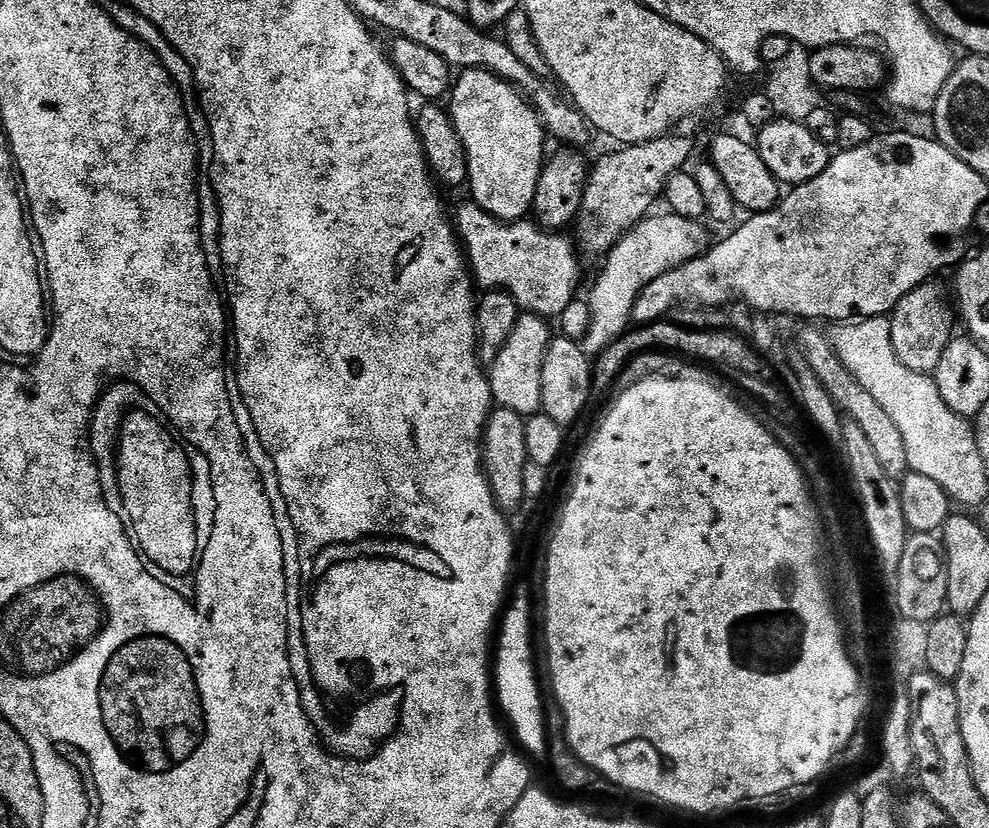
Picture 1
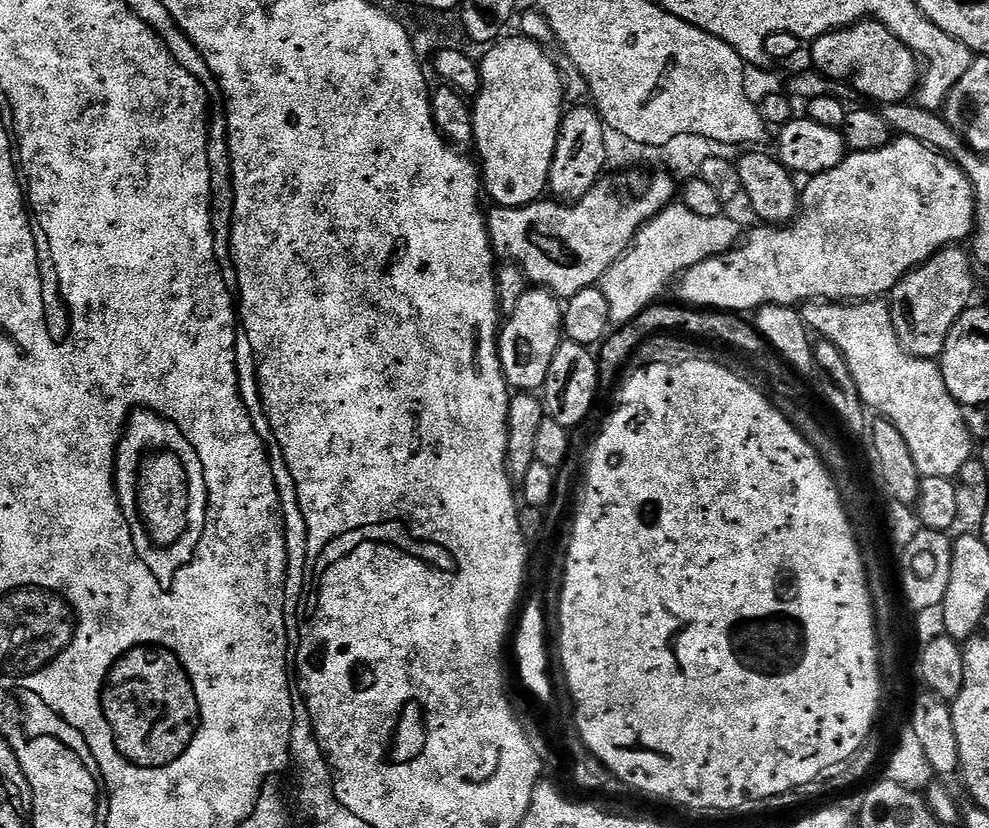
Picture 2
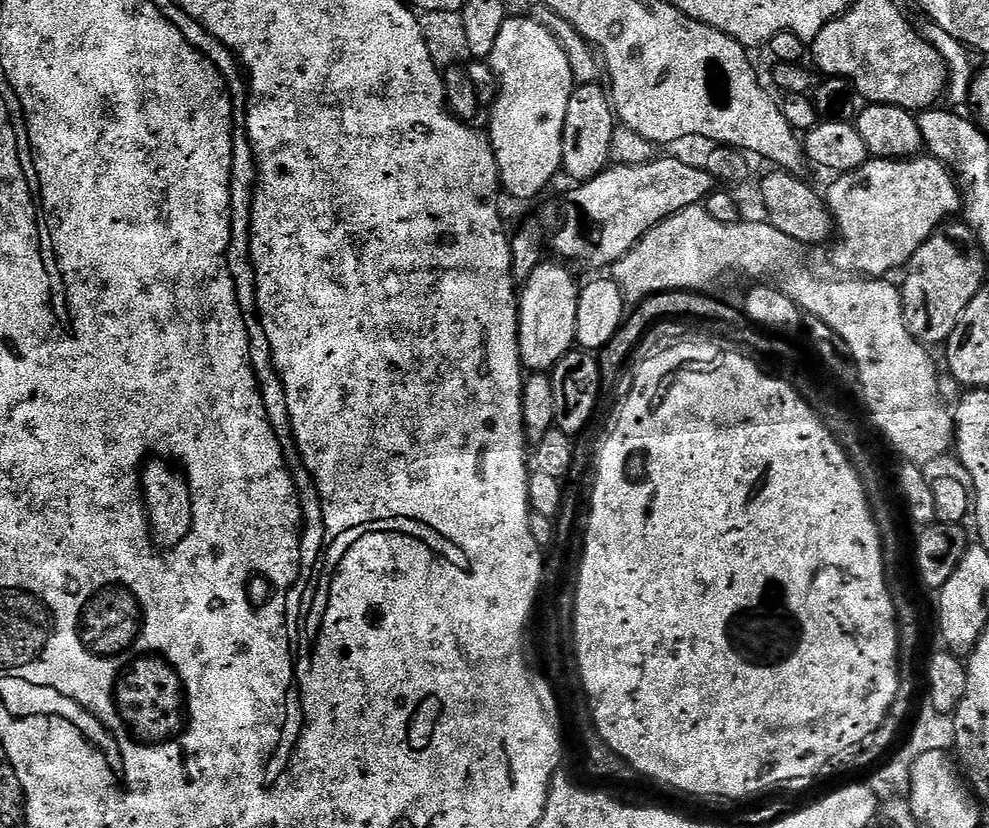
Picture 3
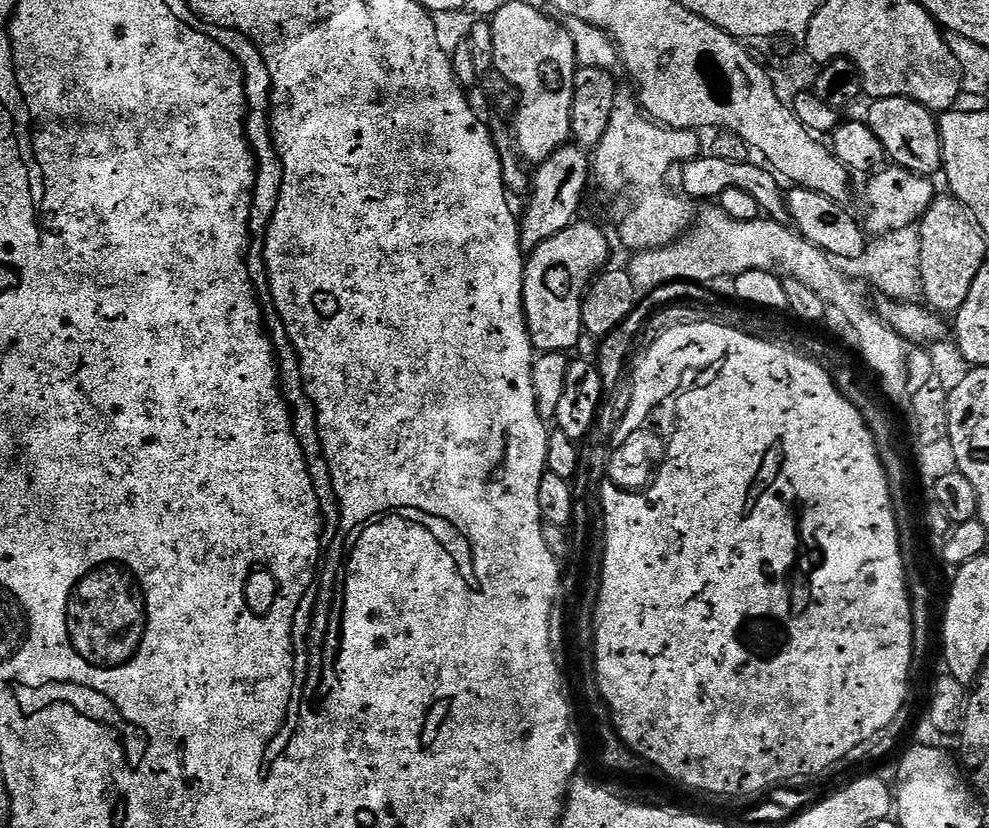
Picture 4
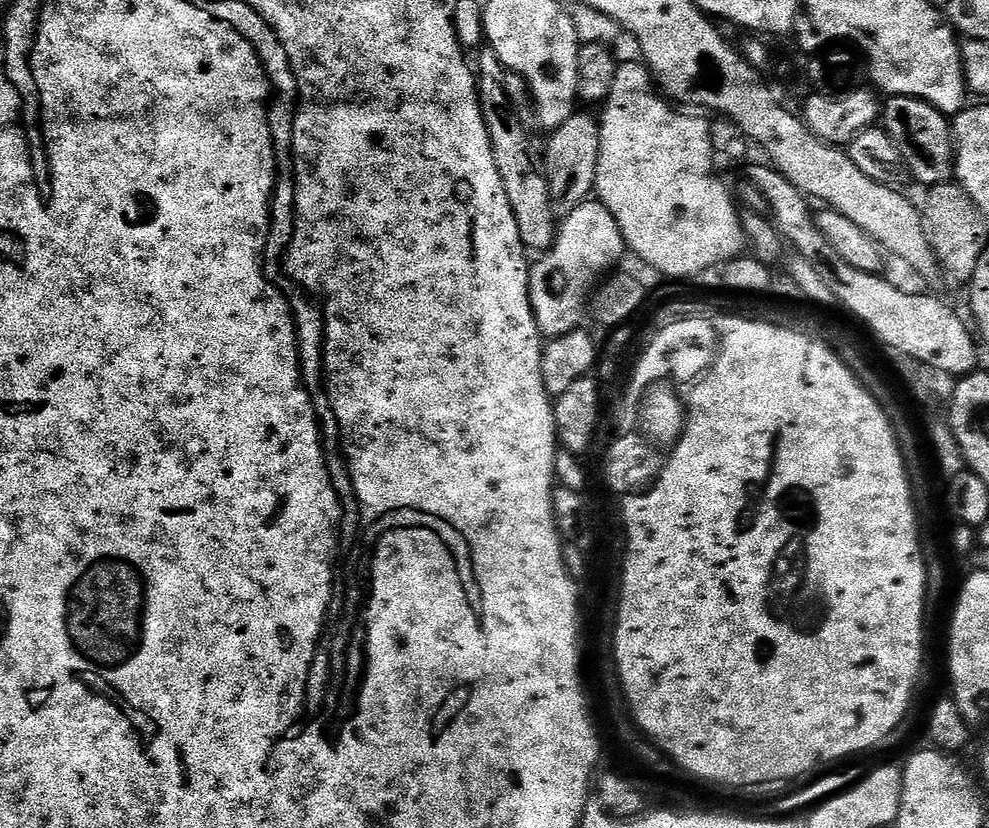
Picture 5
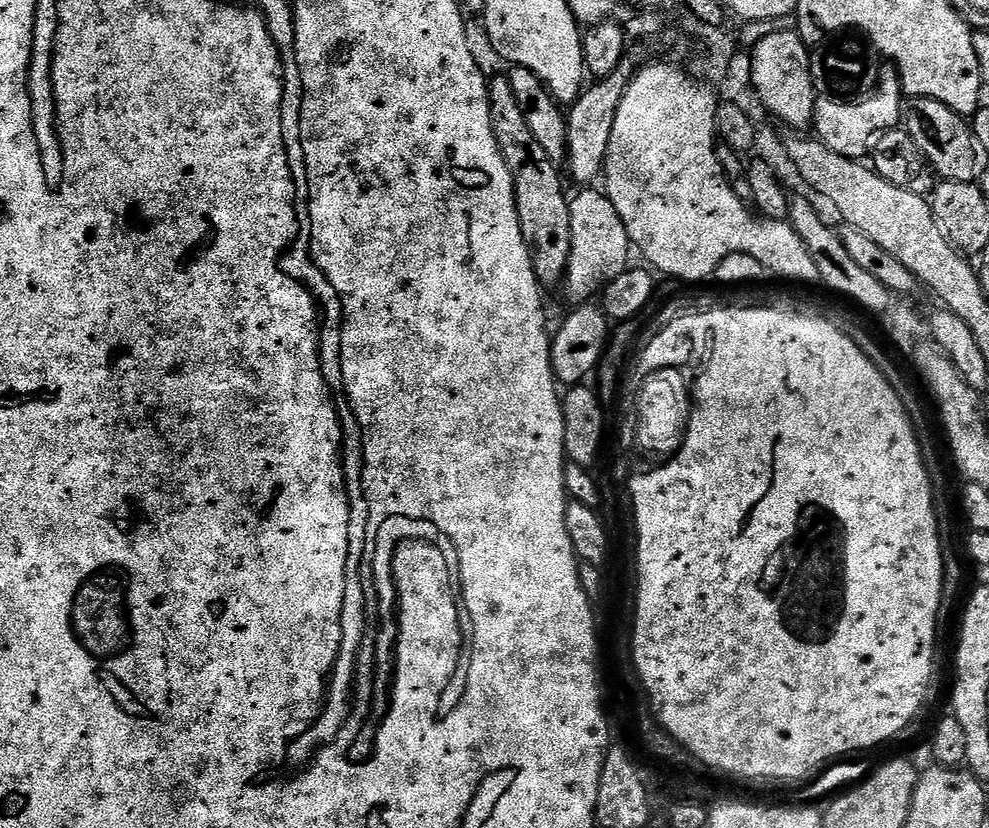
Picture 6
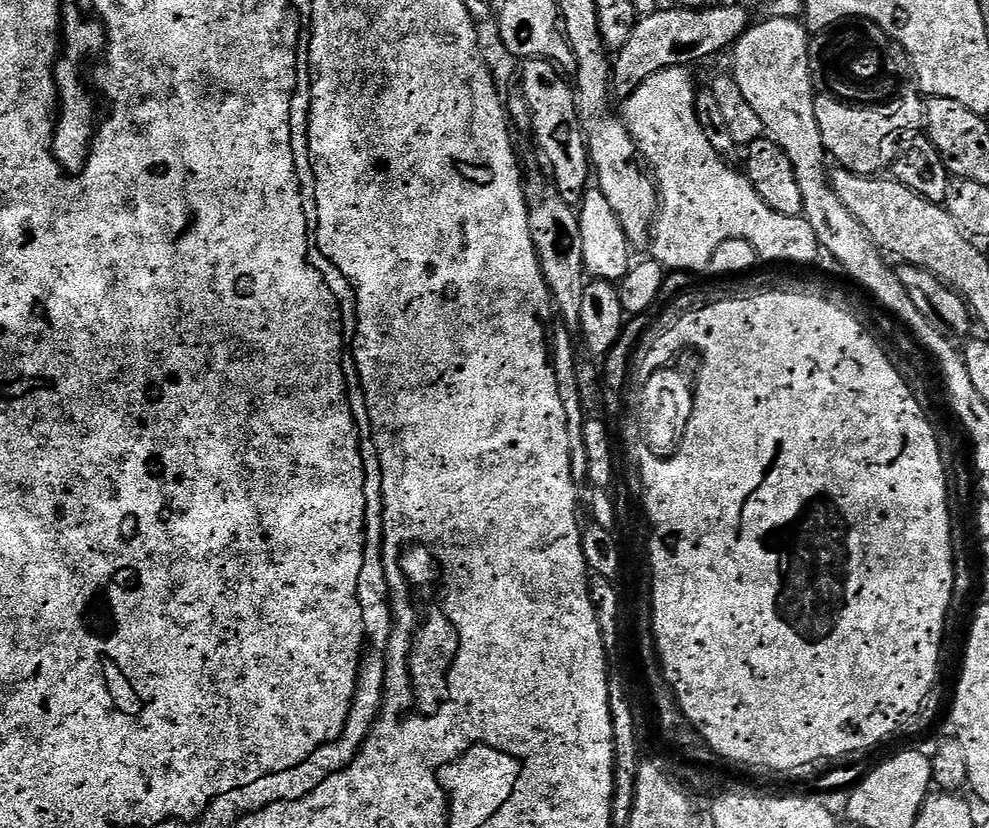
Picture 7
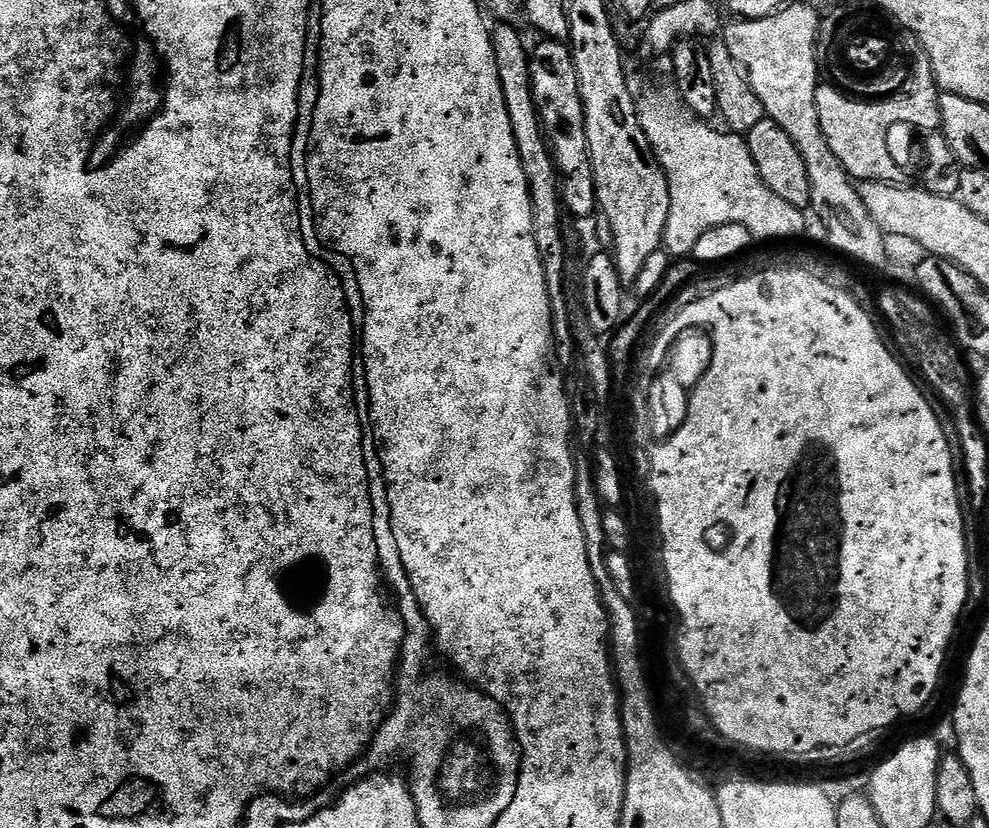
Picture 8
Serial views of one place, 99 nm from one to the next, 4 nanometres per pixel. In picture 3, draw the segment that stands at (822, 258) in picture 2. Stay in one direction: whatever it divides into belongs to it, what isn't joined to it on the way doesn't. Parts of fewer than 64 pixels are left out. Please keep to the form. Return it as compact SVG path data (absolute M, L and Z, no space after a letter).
M921 154L911 160L877 160L875 158L869 159L867 164L863 164L862 167L856 168L852 172L845 172L837 175L836 180L829 186L828 192L826 191L826 203L828 209L832 212L832 222L835 231L838 235L835 237L836 245L832 248L832 264L837 268L837 273L840 274L855 274L857 276L867 276L869 278L884 278L889 275L888 271L891 268L897 268L897 270L903 269L907 265L908 260L918 250L918 246L922 246L922 242L926 241L936 231L936 226L943 222L947 216L952 216L961 211L962 197L960 195L960 189L957 181L954 179L953 173L949 171L942 161L933 158L928 154Z

